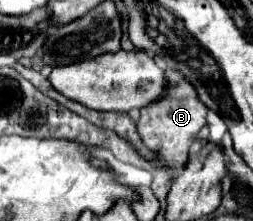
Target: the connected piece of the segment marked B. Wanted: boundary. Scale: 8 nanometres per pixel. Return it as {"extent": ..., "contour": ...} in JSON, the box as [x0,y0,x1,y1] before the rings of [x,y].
{"extent":[137,70,209,168],"contour":[[[165,70],[165,96],[161,100],[155,100],[153,104],[147,104],[141,108],[141,116],[137,120],[137,130],[149,150],[159,154],[159,164],[167,164],[171,168],[183,166],[187,162],[187,152],[191,144],[195,142],[197,132],[205,126],[205,118],[209,108],[205,108],[199,102],[197,90],[193,90],[193,84],[185,80],[185,76],[177,74],[175,70]]]}

